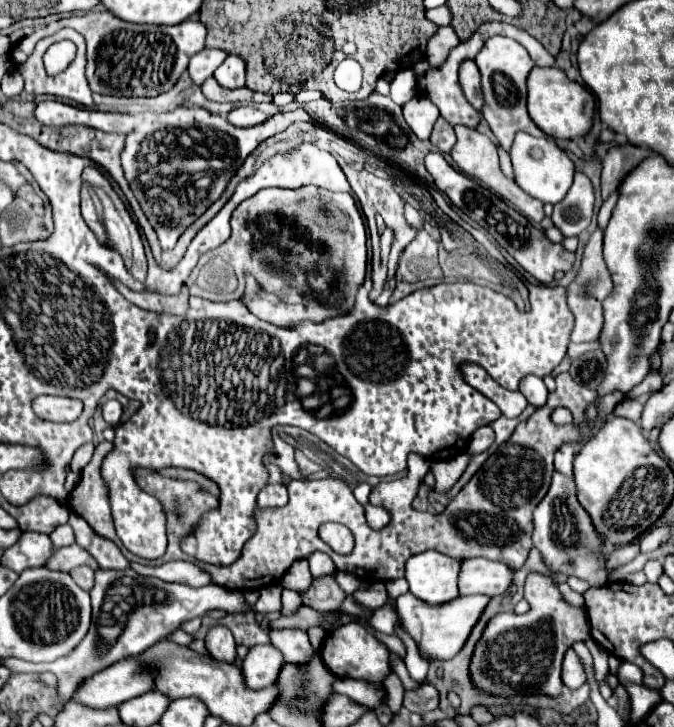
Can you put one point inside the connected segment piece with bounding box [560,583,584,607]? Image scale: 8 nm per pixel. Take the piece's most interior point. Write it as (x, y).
(572, 597)

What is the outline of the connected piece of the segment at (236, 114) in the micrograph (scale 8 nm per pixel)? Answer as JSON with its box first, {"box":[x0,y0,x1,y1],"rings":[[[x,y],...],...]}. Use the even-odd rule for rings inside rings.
{"box":[228,107,266,127],"rings":[[[236,107],[228,113],[228,121],[232,125],[238,125],[238,127],[250,127],[250,125],[258,125],[262,121],[266,121],[266,113],[264,111],[258,111],[256,107]]]}

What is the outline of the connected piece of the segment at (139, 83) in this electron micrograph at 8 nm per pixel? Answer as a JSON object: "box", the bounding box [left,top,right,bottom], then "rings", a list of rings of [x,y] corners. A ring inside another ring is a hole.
{"box":[12,11,206,97],"rings":[[[90,11],[80,17],[66,17],[36,29],[32,35],[24,37],[12,51],[14,63],[20,65],[30,57],[34,45],[46,37],[54,35],[62,27],[76,29],[86,39],[86,79],[94,93],[102,95],[124,95],[124,97],[154,97],[164,93],[178,81],[182,71],[188,67],[192,55],[204,49],[206,27],[200,21],[186,19],[184,23],[172,27],[160,25],[136,25],[118,19],[110,11]],[[170,37],[170,39],[168,39]]]}

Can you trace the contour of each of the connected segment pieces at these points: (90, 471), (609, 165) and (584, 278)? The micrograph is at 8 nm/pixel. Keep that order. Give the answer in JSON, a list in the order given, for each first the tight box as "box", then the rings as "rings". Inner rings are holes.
[{"box":[70,441,122,547],"rings":[[[102,441],[96,451],[92,461],[84,467],[82,471],[82,481],[80,485],[70,493],[70,507],[76,515],[84,517],[88,525],[104,539],[114,541],[118,547],[122,547],[122,541],[118,541],[118,535],[112,525],[112,515],[110,515],[110,499],[108,499],[108,487],[100,475],[102,469],[102,459],[114,449],[112,443]]]},{"box":[602,145,652,199],"rings":[[[622,145],[608,151],[602,167],[602,199],[608,199],[624,181],[624,177],[652,153],[642,147]]]},{"box":[566,229,612,343],"rings":[[[596,229],[592,233],[590,241],[586,243],[578,275],[574,277],[574,281],[570,285],[566,285],[566,303],[576,317],[574,331],[570,335],[572,343],[590,343],[590,341],[598,339],[600,329],[602,329],[602,301],[610,293],[612,293],[612,277],[610,277],[610,271],[602,257],[602,231]]]}]

